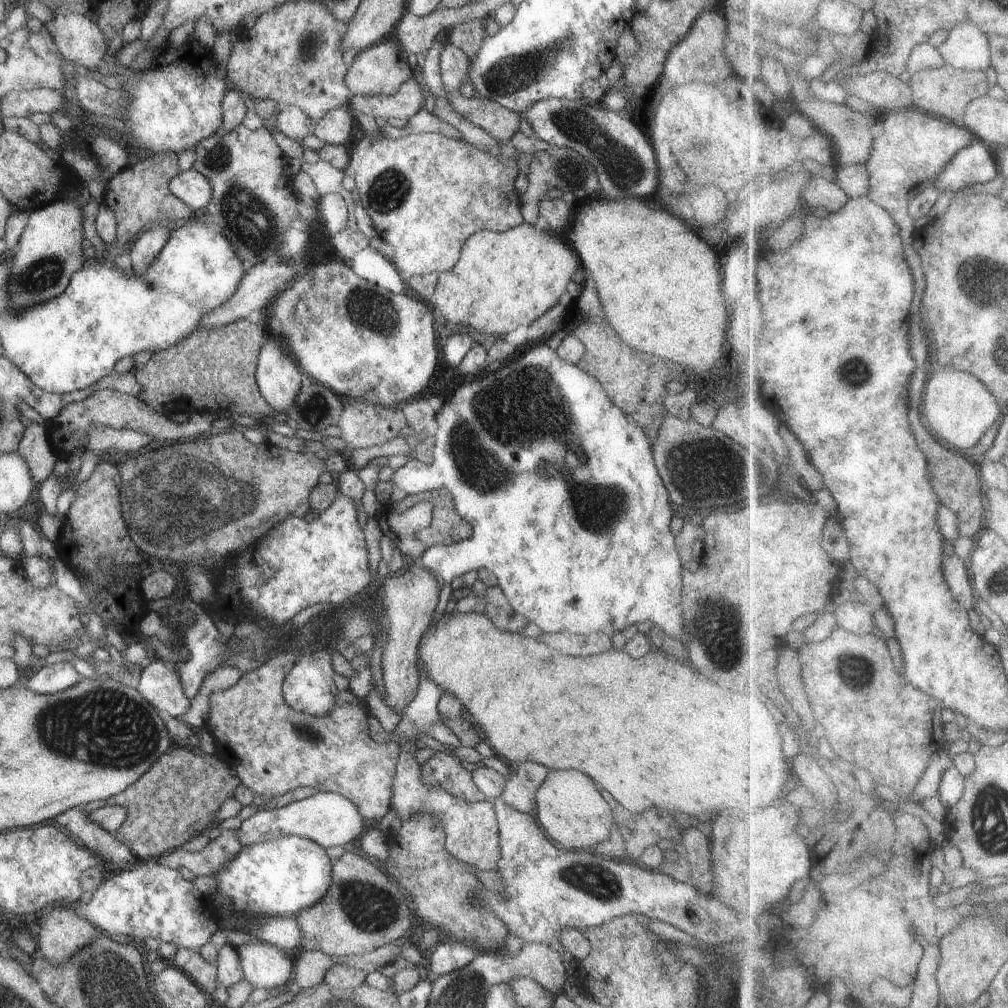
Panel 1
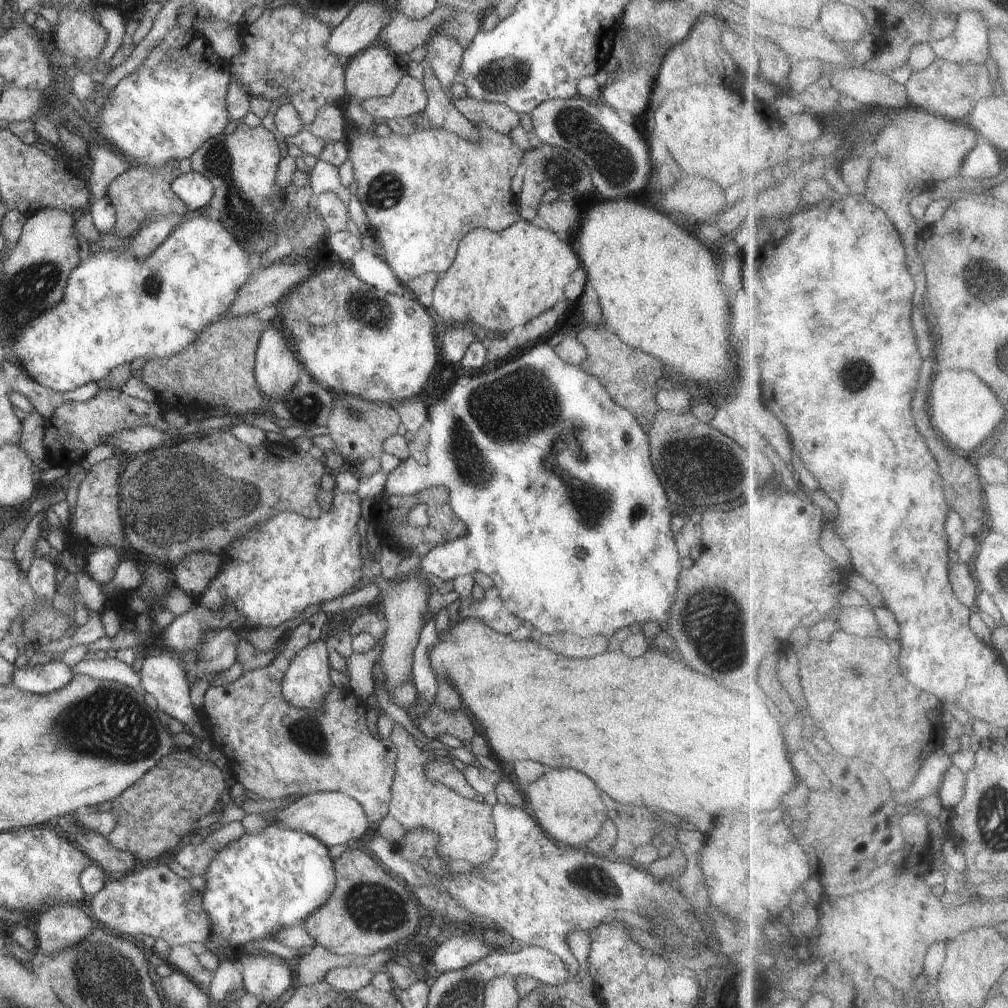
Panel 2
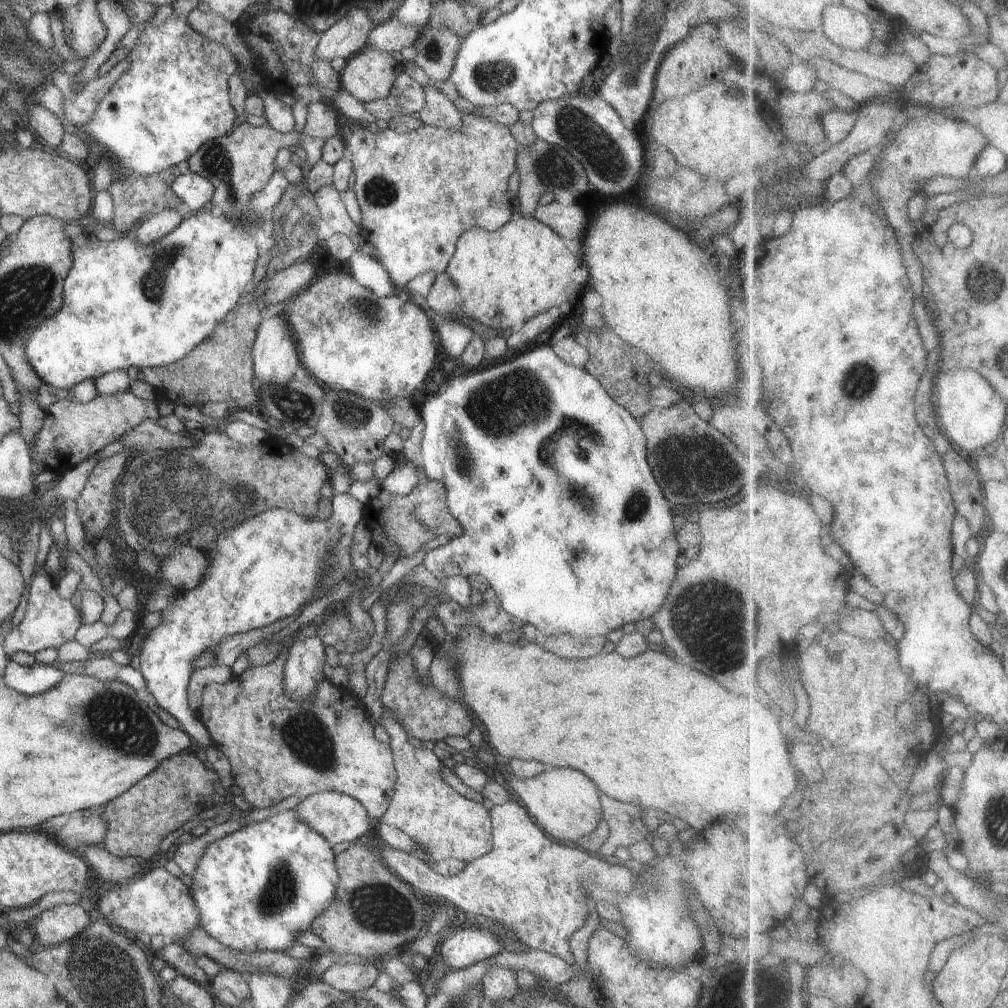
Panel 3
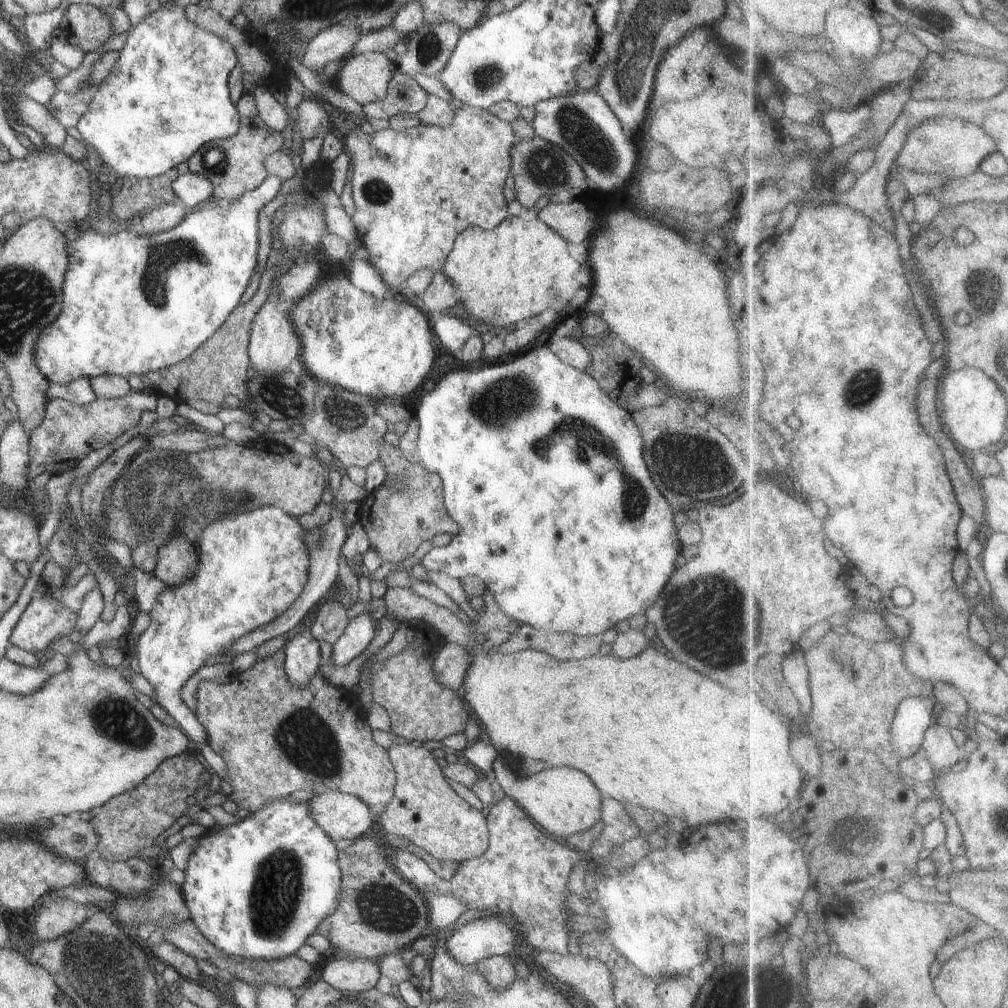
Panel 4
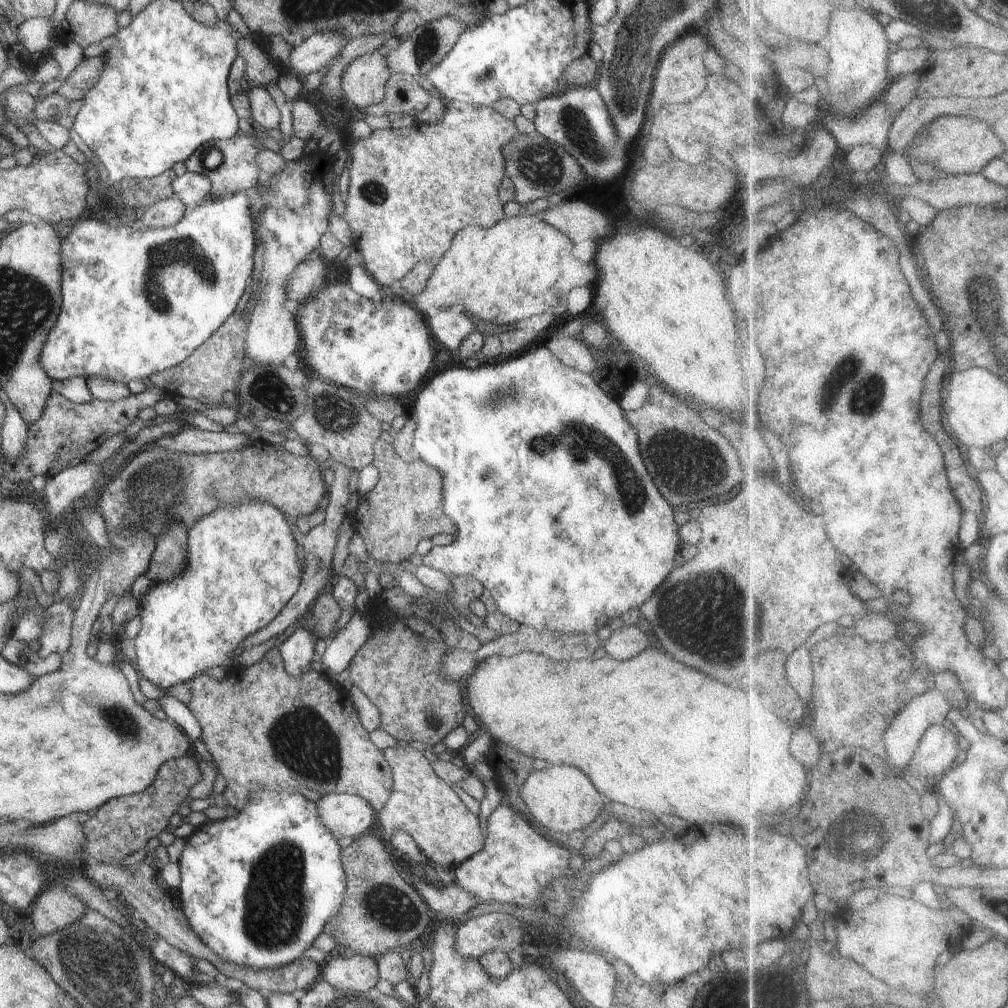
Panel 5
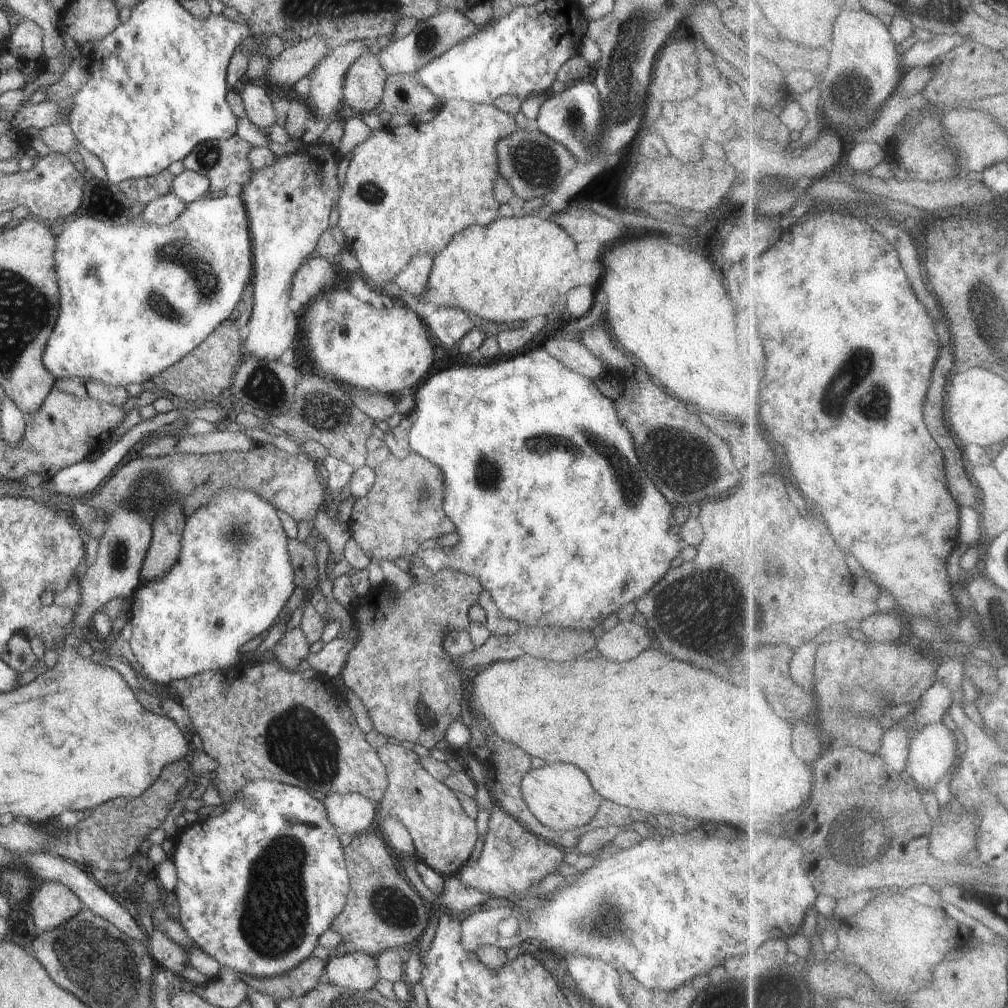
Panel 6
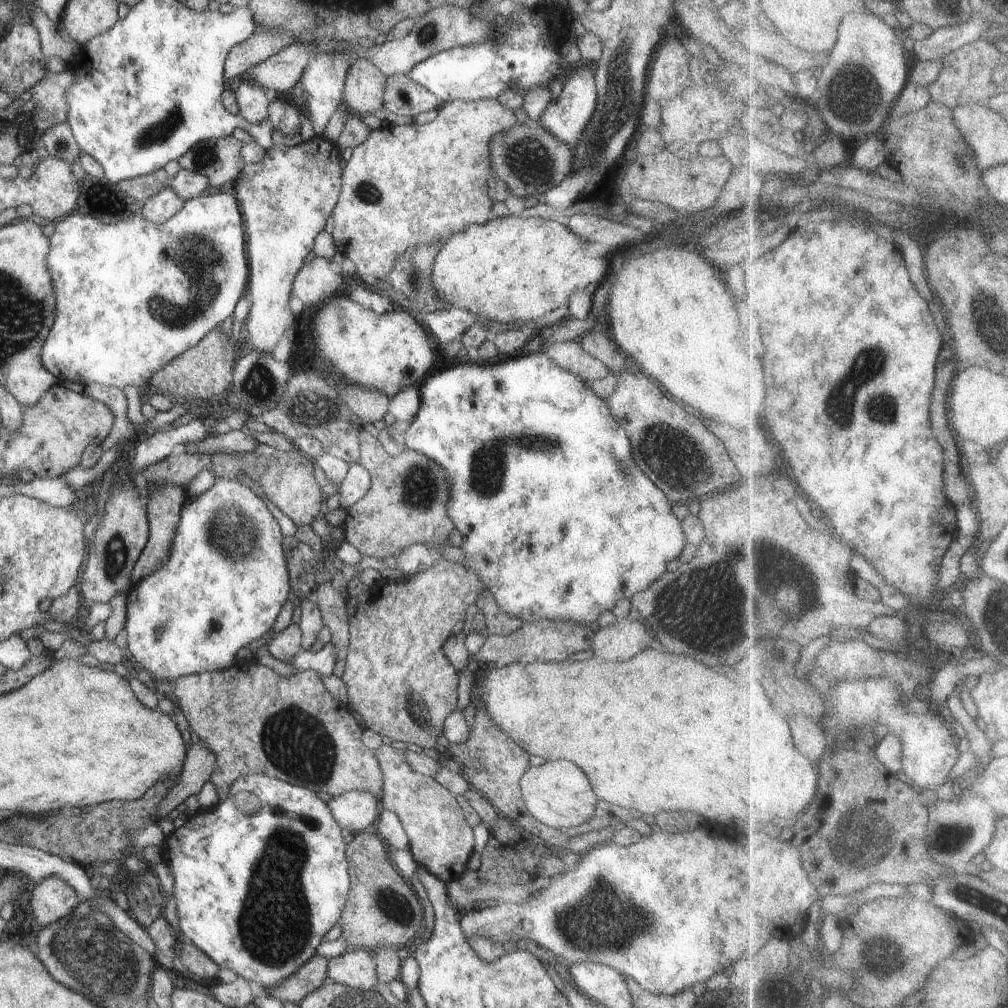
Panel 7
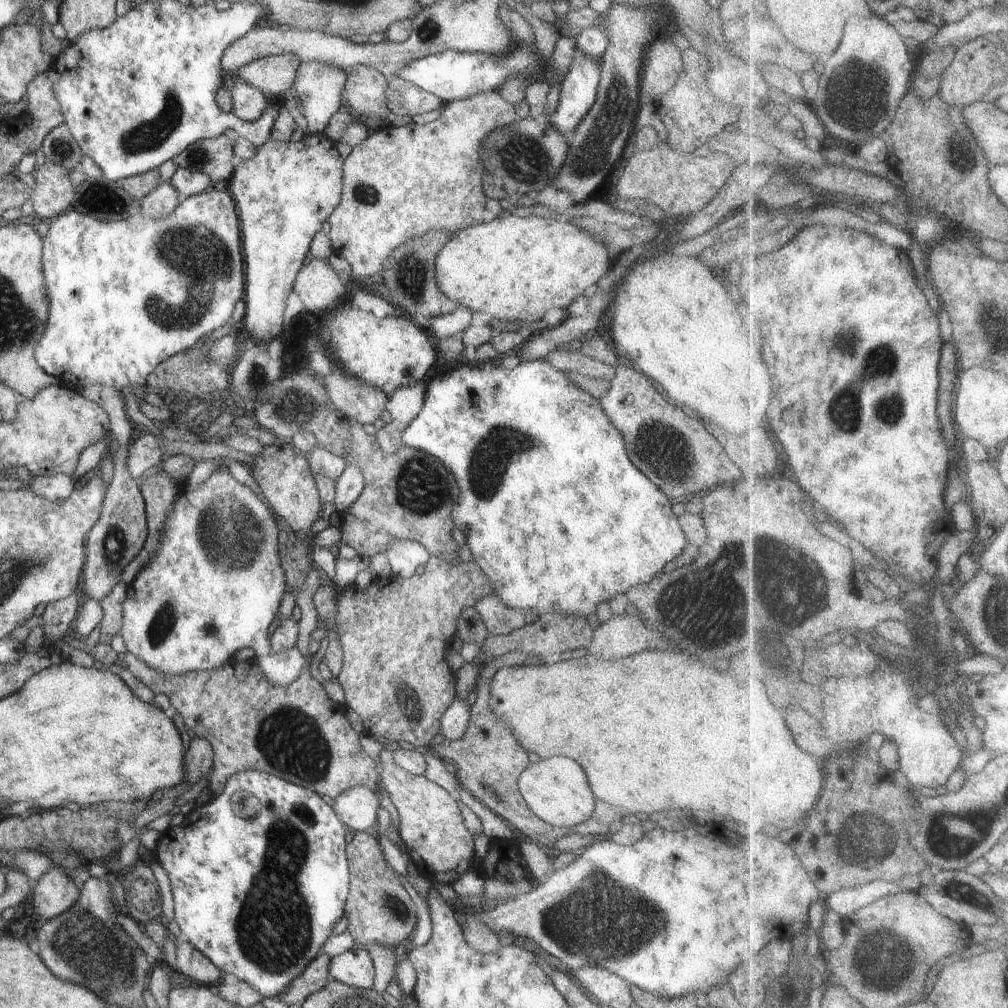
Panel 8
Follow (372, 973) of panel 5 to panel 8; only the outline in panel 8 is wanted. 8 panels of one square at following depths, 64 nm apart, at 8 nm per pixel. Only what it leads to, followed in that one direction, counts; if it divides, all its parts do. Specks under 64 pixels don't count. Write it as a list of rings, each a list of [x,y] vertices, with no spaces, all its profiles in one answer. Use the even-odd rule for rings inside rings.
[[[352,948],[331,958],[328,972],[330,978],[342,984],[366,990],[375,988],[375,966],[365,948]]]

